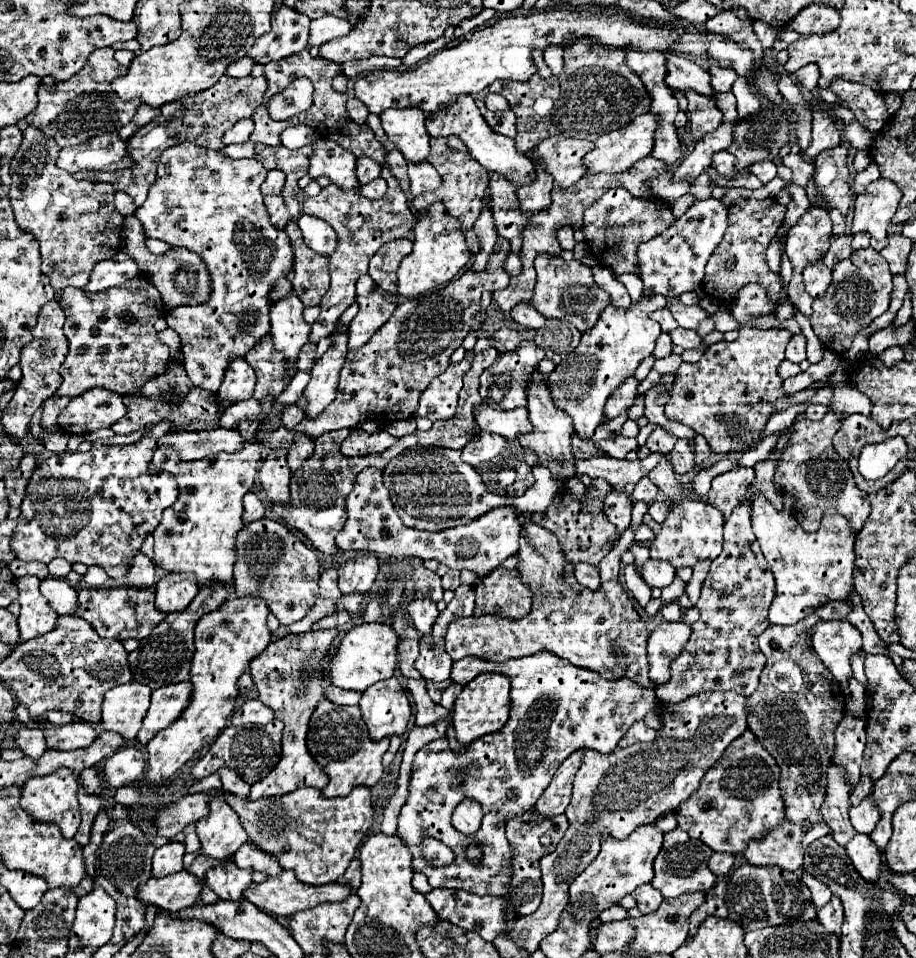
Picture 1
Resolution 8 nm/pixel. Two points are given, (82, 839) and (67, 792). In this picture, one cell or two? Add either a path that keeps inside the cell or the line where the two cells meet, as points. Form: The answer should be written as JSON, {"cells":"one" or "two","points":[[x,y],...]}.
{"cells":"two","points":[[74,770],[74,780],[77,780],[78,783],[77,799],[80,807],[81,816],[81,820],[75,838]]}

